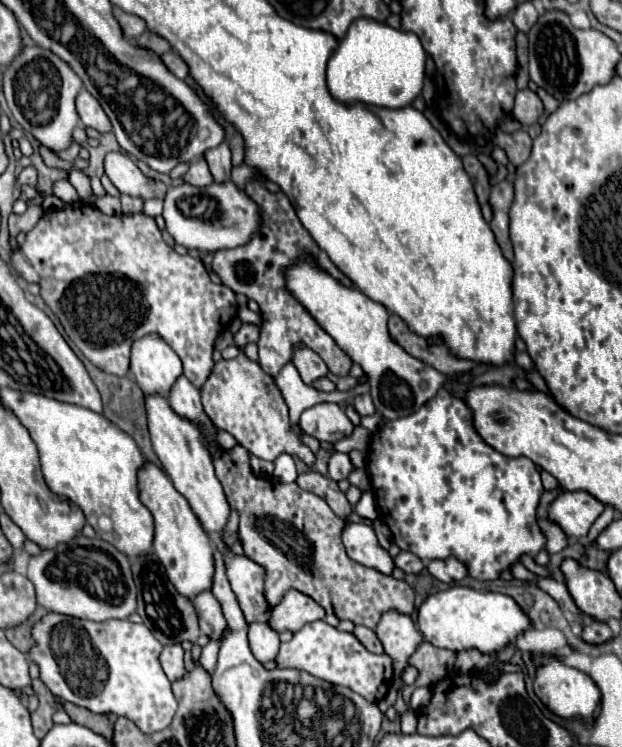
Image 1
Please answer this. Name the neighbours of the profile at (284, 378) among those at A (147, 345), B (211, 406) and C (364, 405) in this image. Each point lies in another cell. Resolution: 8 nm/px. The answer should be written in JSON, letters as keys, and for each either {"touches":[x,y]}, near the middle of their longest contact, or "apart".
{"A":"apart","B":{"touches":[285,403]},"C":{"touches":[358,395]}}

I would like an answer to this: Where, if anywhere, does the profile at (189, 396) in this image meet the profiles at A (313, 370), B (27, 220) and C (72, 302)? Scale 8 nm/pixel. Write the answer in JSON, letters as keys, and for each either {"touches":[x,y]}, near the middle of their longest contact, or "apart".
{"A":"apart","B":"apart","C":{"touches":[190,381]}}

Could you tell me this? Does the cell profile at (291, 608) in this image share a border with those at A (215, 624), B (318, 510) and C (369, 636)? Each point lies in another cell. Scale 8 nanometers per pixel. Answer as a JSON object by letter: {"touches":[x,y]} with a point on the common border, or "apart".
{"A":"apart","B":{"touches":[305,595]},"C":"apart"}

